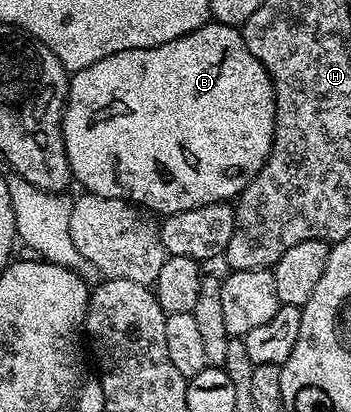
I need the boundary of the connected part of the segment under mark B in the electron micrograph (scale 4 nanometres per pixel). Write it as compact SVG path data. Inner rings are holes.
M208 21L193 33L177 37L165 45L118 51L109 57L101 57L101 61L85 69L74 72L69 79L67 105L63 109L63 140L74 182L80 183L84 192L110 199L126 199L128 203L142 205L148 212L160 211L160 216L163 217L204 207L210 203L234 200L247 188L249 181L257 177L261 165L265 165L273 145L274 132L275 90L265 65L261 65L261 61L257 61L257 57L249 53L240 28L227 27L214 21Z

